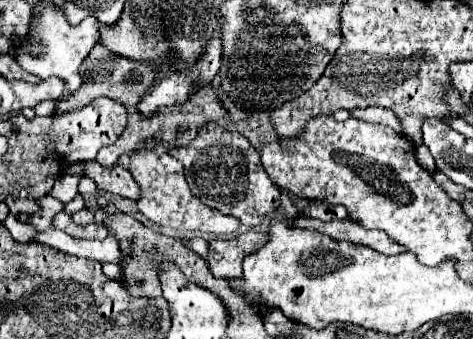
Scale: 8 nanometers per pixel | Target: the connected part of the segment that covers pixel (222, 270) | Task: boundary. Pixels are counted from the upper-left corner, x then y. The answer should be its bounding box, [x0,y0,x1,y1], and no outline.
[209,233,267,279]

